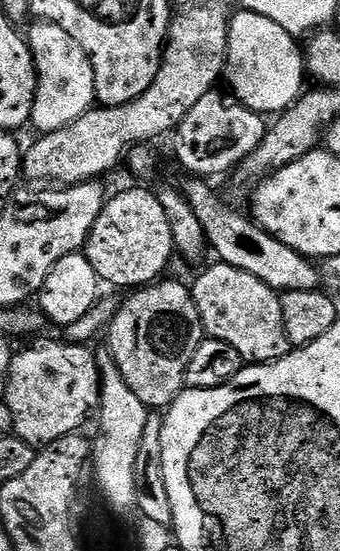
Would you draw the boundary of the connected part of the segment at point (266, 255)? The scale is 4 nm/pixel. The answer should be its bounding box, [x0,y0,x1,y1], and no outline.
[180,176,323,292]

